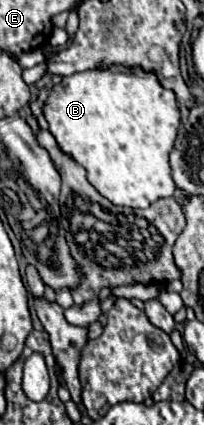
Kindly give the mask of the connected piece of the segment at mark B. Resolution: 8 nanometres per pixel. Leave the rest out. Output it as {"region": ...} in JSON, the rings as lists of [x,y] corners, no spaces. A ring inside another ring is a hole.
{"region":[[[109,67],[63,77],[59,85],[53,85],[45,107],[45,119],[61,149],[69,151],[73,159],[85,167],[91,185],[113,205],[147,207],[161,197],[173,195],[175,183],[171,177],[169,155],[171,149],[175,149],[175,137],[179,131],[179,107],[175,93],[163,89],[153,73]]]}

